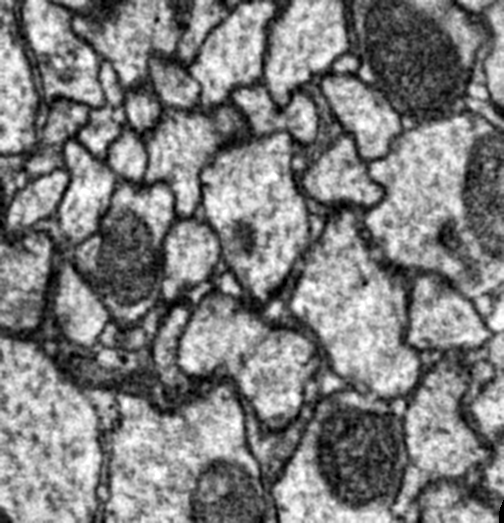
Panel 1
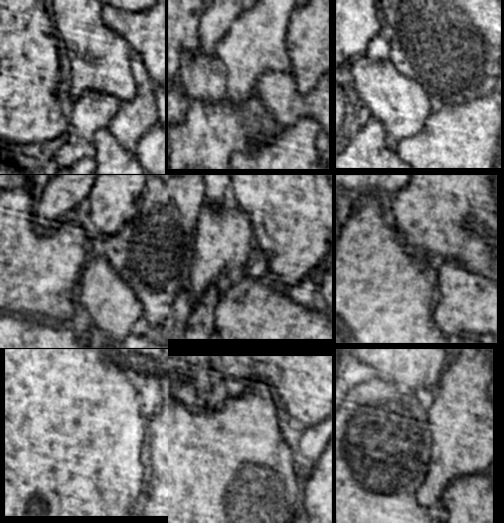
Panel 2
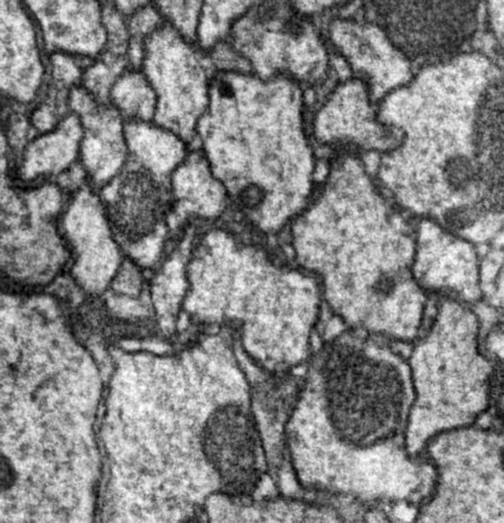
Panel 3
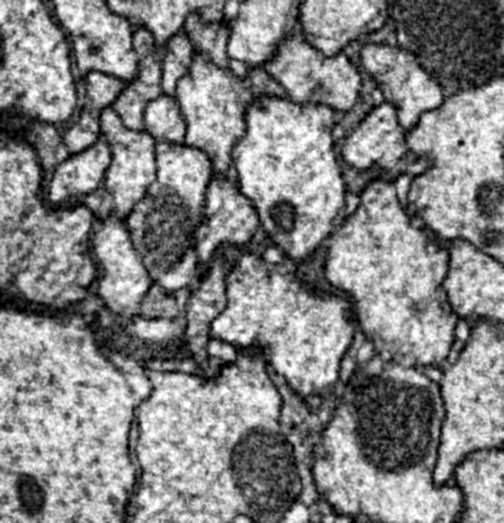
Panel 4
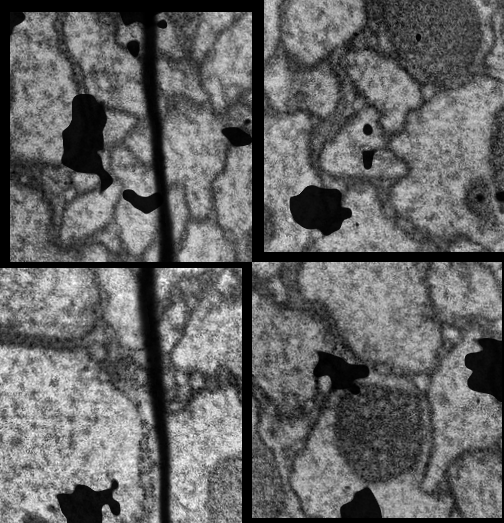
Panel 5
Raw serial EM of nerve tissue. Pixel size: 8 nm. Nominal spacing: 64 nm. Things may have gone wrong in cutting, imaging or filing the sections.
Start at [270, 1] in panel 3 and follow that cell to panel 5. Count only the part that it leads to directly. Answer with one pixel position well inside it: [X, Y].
[316, 90]

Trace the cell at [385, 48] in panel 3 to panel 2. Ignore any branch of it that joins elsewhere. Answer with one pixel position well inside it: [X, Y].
[401, 104]

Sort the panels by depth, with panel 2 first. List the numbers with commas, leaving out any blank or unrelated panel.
2, 1, 5, 4, 3

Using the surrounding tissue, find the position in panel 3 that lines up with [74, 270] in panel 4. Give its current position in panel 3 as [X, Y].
[42, 254]

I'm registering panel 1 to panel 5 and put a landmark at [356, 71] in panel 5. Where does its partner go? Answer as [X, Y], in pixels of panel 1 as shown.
[338, 90]

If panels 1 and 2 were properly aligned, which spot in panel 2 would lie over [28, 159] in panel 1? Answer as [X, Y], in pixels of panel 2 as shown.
[59, 143]

